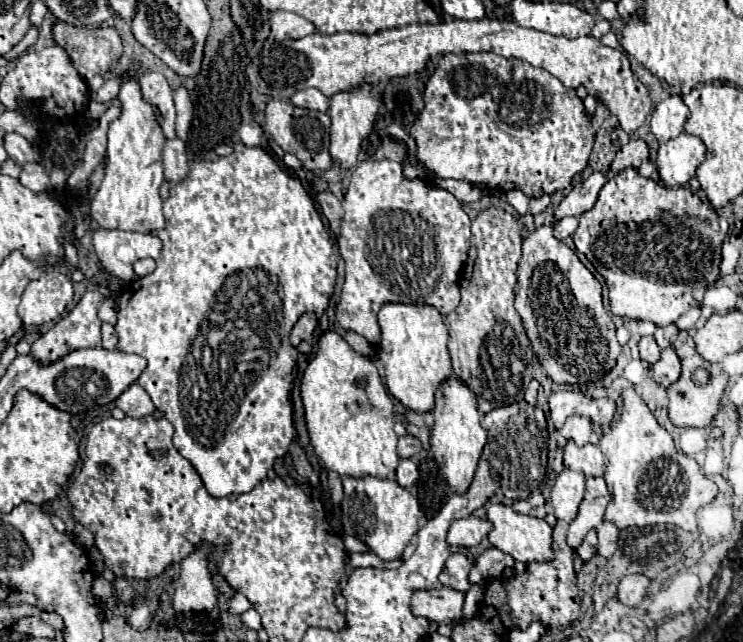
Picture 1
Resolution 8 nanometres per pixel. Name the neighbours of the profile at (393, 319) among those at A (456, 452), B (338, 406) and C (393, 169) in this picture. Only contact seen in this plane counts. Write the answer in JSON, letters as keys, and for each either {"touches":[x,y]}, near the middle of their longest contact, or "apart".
{"A":{"touches":[437,389]},"B":{"touches":[385,385]},"C":{"touches":[404,303]}}

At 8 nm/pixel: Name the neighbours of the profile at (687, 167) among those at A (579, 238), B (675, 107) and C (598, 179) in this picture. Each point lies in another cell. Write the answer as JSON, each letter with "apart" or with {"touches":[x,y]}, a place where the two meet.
{"A":{"touches":[672,186]},"B":{"touches":[672,138]},"C":"apart"}

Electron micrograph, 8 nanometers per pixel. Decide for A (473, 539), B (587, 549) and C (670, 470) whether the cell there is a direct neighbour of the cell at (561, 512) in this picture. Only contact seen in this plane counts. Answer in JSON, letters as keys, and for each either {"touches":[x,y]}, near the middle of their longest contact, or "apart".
{"A":"apart","B":"apart","C":"apart"}

